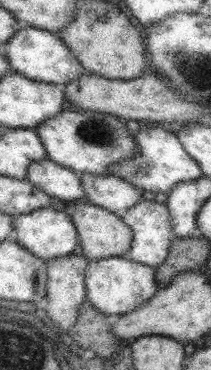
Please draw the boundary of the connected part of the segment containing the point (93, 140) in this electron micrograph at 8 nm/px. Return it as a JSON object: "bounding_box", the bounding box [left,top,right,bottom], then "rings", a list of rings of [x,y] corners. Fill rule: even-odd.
{"bounding_box":[34,109,136,175],"rings":[[[62,109],[51,119],[46,119],[36,126],[34,131],[44,147],[46,158],[77,175],[86,172],[107,175],[105,171],[108,166],[134,155],[136,146],[134,137],[130,137],[124,121],[100,111]]]}

